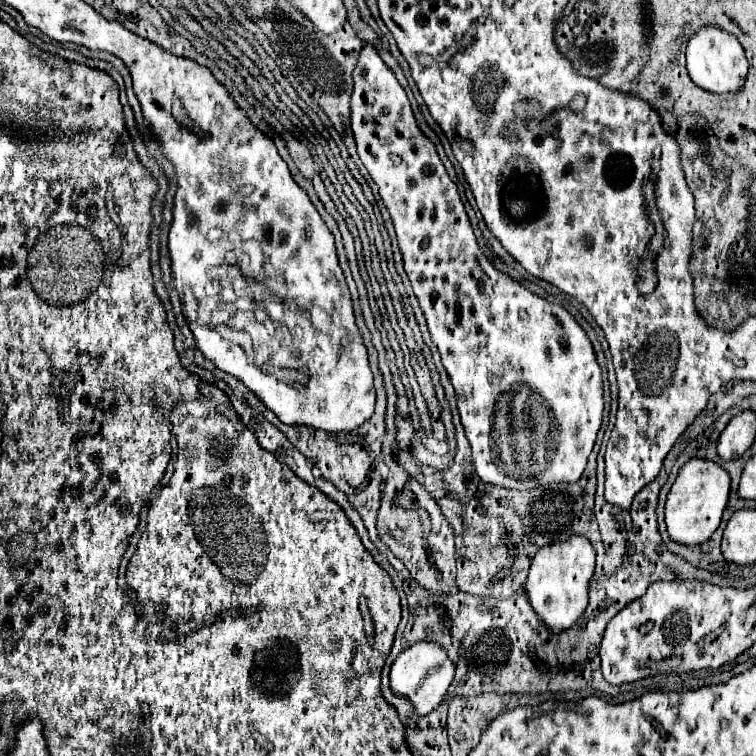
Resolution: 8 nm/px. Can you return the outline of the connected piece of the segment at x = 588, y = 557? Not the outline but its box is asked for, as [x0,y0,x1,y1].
[524,536,596,632]

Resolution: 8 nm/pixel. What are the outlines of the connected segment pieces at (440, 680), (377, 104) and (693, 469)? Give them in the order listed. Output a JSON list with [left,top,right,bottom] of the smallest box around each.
[[390,642,454,716],[350,44,604,490],[664,458,730,546]]

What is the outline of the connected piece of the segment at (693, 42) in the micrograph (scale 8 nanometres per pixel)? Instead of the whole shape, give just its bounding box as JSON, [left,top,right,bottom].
[686,28,748,92]

